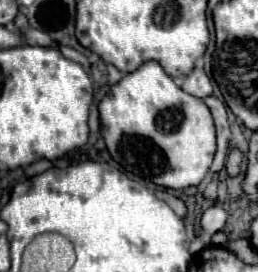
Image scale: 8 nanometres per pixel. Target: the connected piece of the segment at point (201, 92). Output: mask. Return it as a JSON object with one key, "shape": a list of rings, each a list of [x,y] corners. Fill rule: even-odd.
{"shape":[[[194,68],[194,72],[184,78],[182,90],[196,98],[206,98],[212,94],[212,82],[208,80],[208,76],[202,68]]]}

